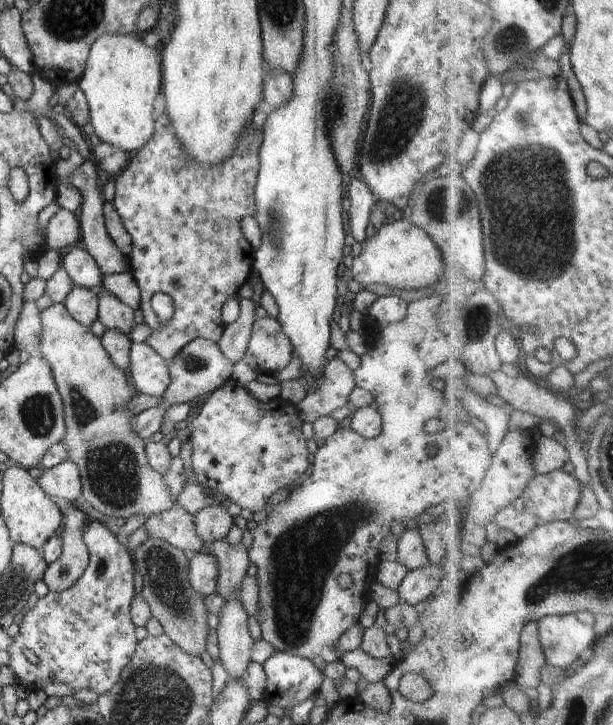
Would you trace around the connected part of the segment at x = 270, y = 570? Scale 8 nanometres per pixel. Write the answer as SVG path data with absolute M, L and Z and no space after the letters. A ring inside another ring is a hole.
M437 289L434 291L430 291L428 295L425 298L421 298L418 301L413 301L411 303L407 304L407 313L404 317L404 320L400 320L400 322L395 322L392 324L385 324L380 325L380 340L376 340L376 344L374 344L374 348L372 350L370 349L367 353L363 354L361 356L361 363L360 366L353 371L353 380L355 382L355 386L359 387L361 389L364 389L365 391L370 392L374 398L374 402L376 402L376 410L381 416L382 421L382 428L379 432L379 435L376 436L376 438L373 439L365 439L363 436L360 436L357 432L354 432L352 430L352 427L344 427L342 426L342 421L337 423L336 430L334 431L334 434L332 436L329 436L323 443L320 444L319 449L315 452L315 454L311 457L312 459L312 465L310 466L310 471L305 476L302 476L302 478L297 482L296 487L293 488L293 492L289 496L289 499L284 503L280 504L280 506L276 506L276 508L273 508L269 513L267 513L266 520L264 522L259 522L257 525L256 530L253 532L254 539L253 539L253 545L252 548L249 550L249 559L251 560L252 564L256 566L257 568L257 574L255 577L257 578L257 584L258 584L258 602L260 605L260 608L258 610L257 620L259 621L259 624L261 626L262 631L262 639L268 641L276 651L279 653L290 653L292 655L296 655L297 657L304 657L305 659L308 659L311 661L315 656L320 656L324 662L327 664L330 664L331 662L336 662L339 660L337 652L337 649L335 646L337 645L337 642L339 641L339 638L350 628L352 628L354 625L358 624L360 615L362 614L362 611L364 610L364 607L366 606L366 603L368 603L370 598L370 592L371 592L371 583L376 580L376 572L378 571L379 566L379 552L378 552L378 546L380 546L380 542L382 542L383 538L386 538L388 534L391 533L390 528L392 528L392 524L394 522L402 522L404 524L406 529L412 529L414 531L418 531L418 528L420 528L418 524L418 516L420 514L428 513L431 518L438 515L449 515L449 514L462 514L465 510L467 510L468 506L471 504L472 496L474 496L475 492L479 490L480 487L483 486L484 479L486 479L486 472L488 472L488 468L491 468L490 464L492 464L492 454L490 454L490 448L488 448L488 440L486 440L486 436L484 436L484 432L486 432L486 429L481 423L478 423L476 420L474 420L470 416L466 416L466 414L462 414L460 410L458 410L458 400L456 400L456 410L450 410L450 400L444 400L444 396L442 396L442 390L440 390L440 385L435 383L432 380L432 377L430 376L430 371L434 370L438 365L441 365L442 362L450 362L452 359L459 360L459 358L462 356L462 346L460 346L460 340L456 338L456 340L452 341L450 338L448 338L440 329L439 324L441 321L441 316L443 313L446 312L447 308L452 306L455 299L455 291L452 289ZM444 418L450 418L450 426L448 428L442 428L442 420ZM344 572L348 572L350 576L352 576L352 583L351 585L346 588L342 589L336 582L336 578L338 578L339 574L344 574Z

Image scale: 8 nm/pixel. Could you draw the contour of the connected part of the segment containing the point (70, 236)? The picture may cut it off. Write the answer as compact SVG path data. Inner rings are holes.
M62 208L49 220L46 233L46 248L60 253L76 246L81 240L79 220L74 213Z

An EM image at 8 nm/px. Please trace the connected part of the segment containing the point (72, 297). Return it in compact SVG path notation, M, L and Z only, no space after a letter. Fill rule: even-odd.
M74 285L63 305L67 313L86 327L91 327L98 318L96 290Z

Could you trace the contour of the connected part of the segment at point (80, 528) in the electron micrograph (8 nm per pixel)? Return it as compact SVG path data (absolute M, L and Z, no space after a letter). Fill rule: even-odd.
M54 500L64 517L64 530L60 538L63 545L58 560L48 565L42 580L55 593L69 589L84 574L90 555L83 534L87 523L86 514L68 500Z

